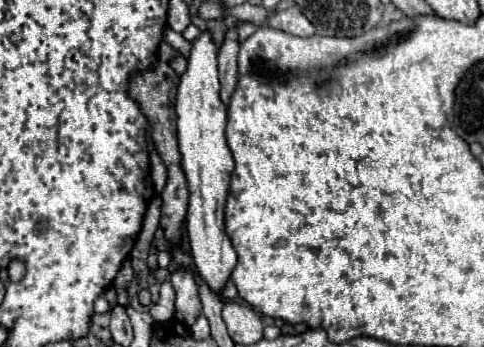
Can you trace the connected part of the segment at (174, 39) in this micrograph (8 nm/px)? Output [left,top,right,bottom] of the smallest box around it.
[164,27,192,57]

